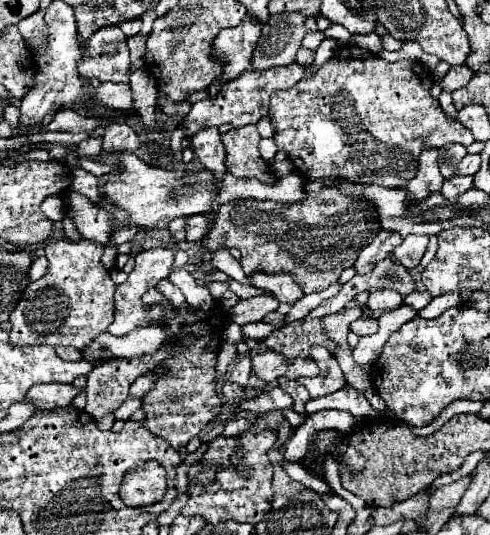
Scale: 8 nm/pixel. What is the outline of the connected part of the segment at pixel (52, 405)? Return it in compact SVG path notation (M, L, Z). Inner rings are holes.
M40 383L34 385L28 391L26 401L36 403L42 409L56 409L56 407L68 407L72 403L72 399L84 389L74 387L72 383L64 385L64 383Z

